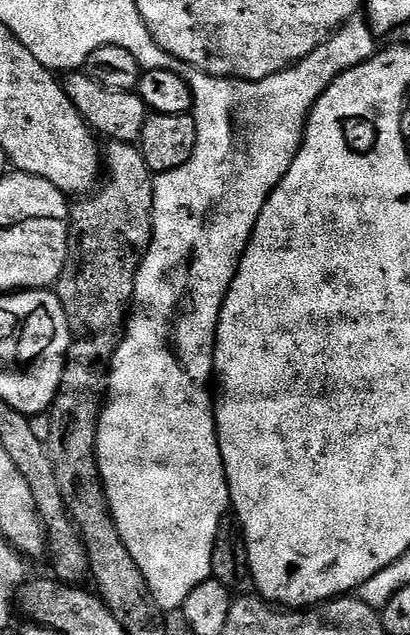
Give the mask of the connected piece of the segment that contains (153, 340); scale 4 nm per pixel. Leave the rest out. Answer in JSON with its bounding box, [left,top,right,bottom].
[95,16,377,612]

